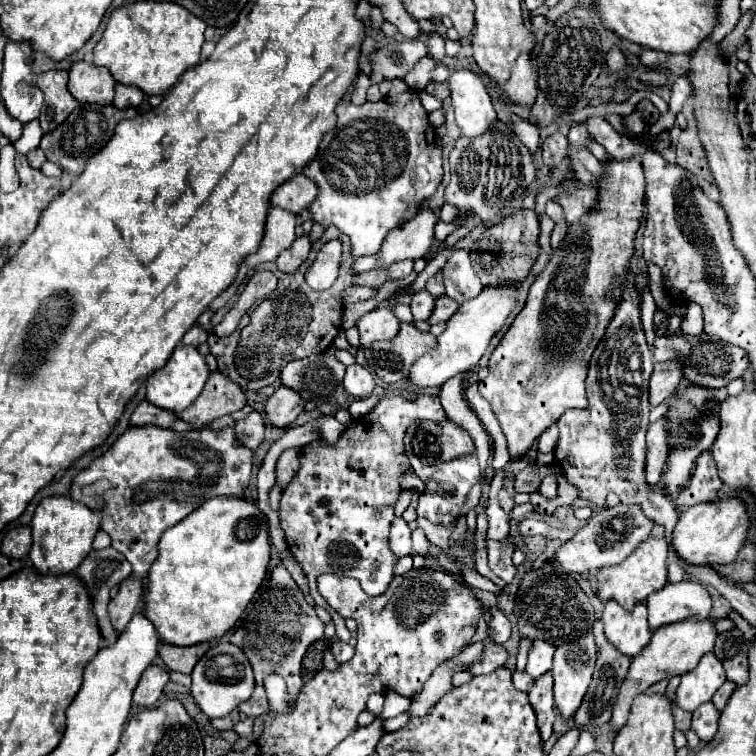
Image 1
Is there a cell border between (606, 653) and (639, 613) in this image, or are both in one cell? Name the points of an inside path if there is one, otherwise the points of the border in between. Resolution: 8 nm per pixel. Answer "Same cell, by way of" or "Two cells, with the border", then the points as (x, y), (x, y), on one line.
Two cells, with the border (602, 619), (604, 622), (604, 635), (607, 636), (607, 640), (611, 644), (614, 644), (624, 655), (632, 657)

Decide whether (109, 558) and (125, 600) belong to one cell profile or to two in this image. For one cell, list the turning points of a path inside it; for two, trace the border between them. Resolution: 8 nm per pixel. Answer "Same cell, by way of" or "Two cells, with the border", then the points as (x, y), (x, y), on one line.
Two cells, with the border (120, 585), (121, 582), (123, 582), (123, 580), (126, 580), (129, 576), (132, 575)

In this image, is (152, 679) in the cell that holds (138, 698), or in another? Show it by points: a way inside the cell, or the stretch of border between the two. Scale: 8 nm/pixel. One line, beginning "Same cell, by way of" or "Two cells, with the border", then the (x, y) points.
Same cell, by way of (143, 686)

